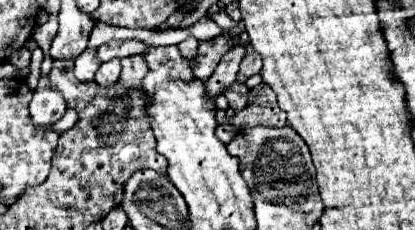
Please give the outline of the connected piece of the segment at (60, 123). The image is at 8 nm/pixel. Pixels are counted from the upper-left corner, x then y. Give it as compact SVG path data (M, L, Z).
M67 109L65 115L52 124L52 128L55 132L63 133L73 127L78 120L77 112L73 109Z

